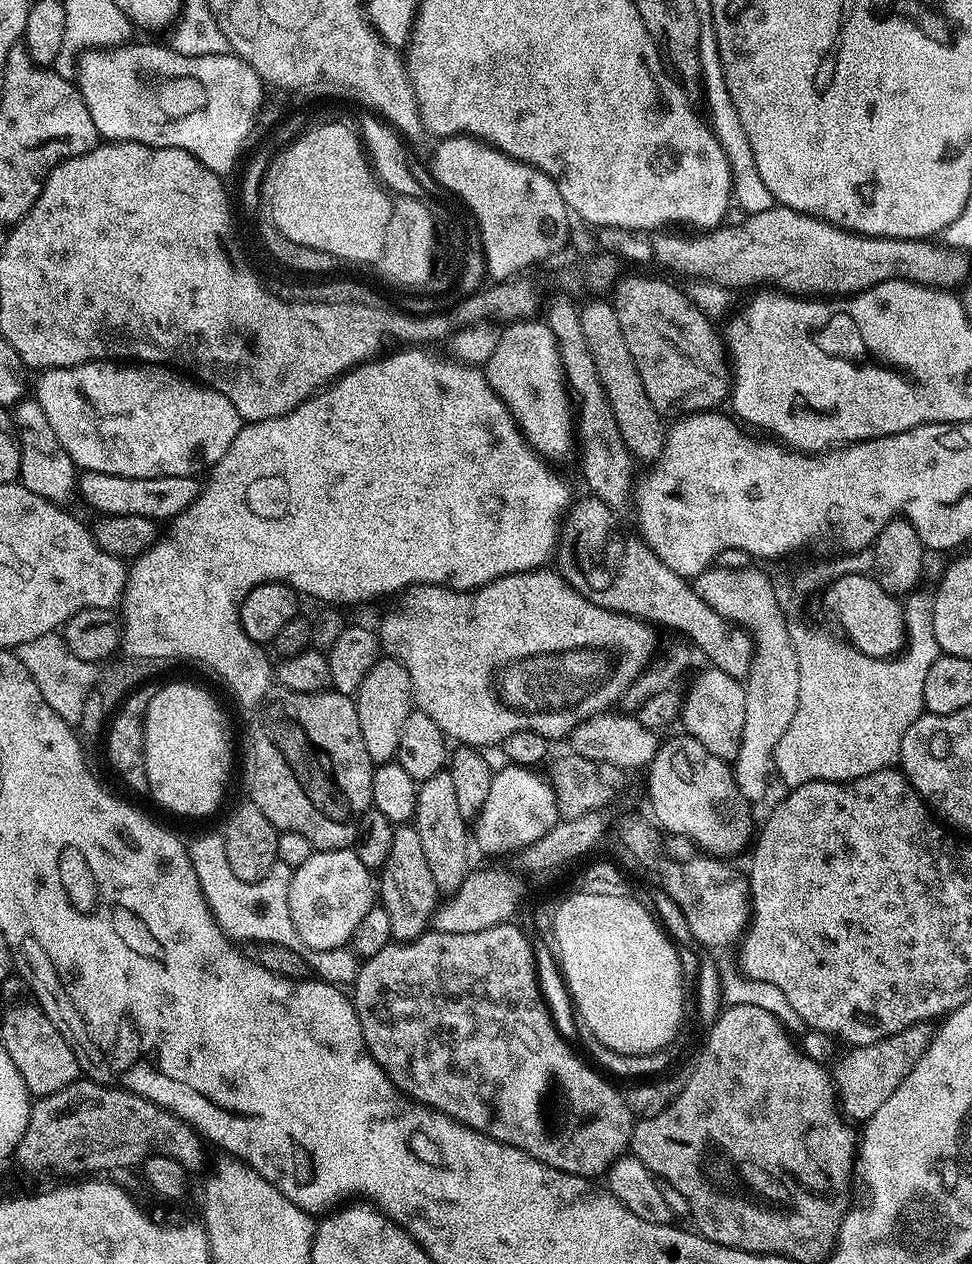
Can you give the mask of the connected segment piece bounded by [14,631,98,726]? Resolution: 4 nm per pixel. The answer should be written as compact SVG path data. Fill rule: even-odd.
M59 631L30 638L30 642L22 642L14 651L22 666L26 666L30 678L34 678L38 690L42 690L42 698L46 698L50 710L54 710L54 714L58 714L58 718L62 718L67 724L79 725L88 696L98 683L97 665L78 658Z

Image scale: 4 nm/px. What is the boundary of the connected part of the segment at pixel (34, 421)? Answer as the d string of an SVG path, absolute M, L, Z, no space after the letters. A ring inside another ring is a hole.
M25 398L15 405L14 427L20 441L19 483L23 484L26 490L53 502L59 501L59 496L66 495L71 488L73 491L72 460L66 454L62 442L58 442L54 430L50 430L50 422L46 422L46 414L35 398Z

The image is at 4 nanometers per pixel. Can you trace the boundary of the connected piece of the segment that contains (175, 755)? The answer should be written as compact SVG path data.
M168 684L165 688L156 688L152 693L152 701L144 715L144 761L146 762L146 778L148 792L164 808L177 812L180 816L208 816L220 804L224 796L224 787L228 784L228 767L232 764L232 748L228 745L228 720L220 709L220 704L204 688L196 684Z

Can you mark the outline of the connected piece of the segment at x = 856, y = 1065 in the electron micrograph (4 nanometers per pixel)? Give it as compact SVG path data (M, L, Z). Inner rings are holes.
M931 1023L911 1024L906 1030L898 1030L898 1034L890 1034L873 1044L861 1044L853 1047L849 1056L835 1061L836 1069L830 1075L836 1085L839 1107L849 1121L867 1122L869 1118L886 1103L886 1098L902 1086L904 1079L914 1070L914 1066L926 1054L932 1045L934 1028Z

